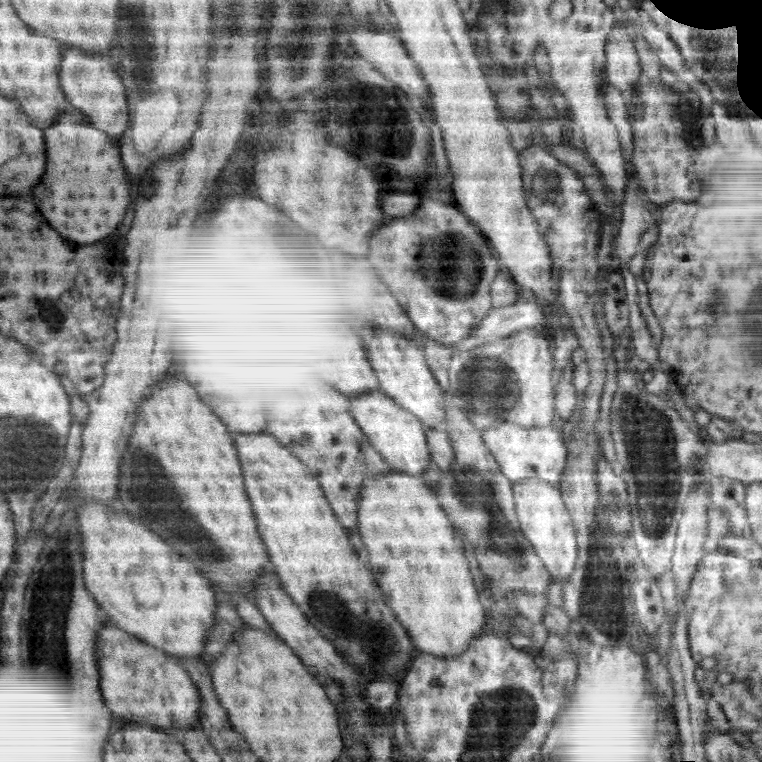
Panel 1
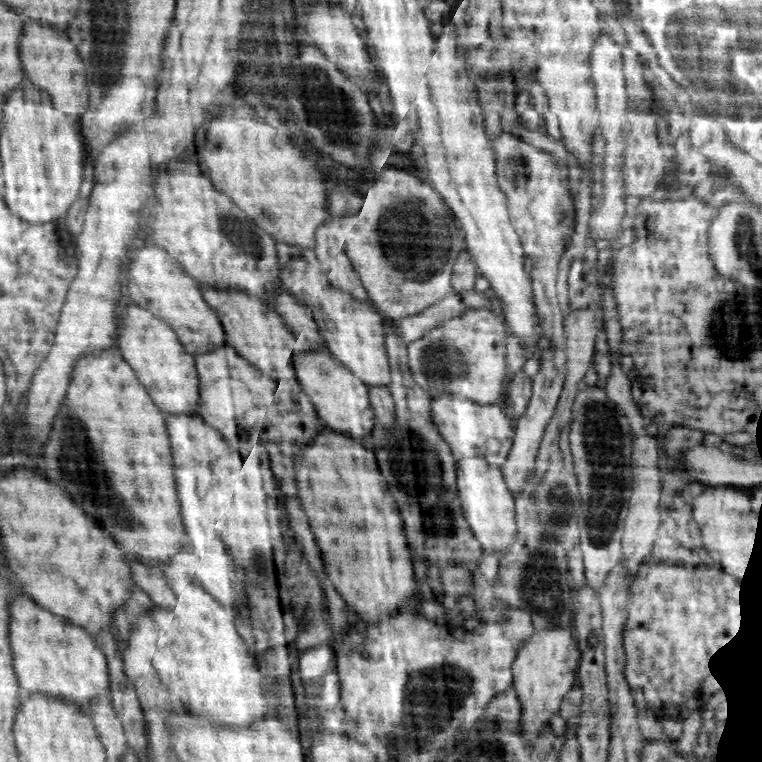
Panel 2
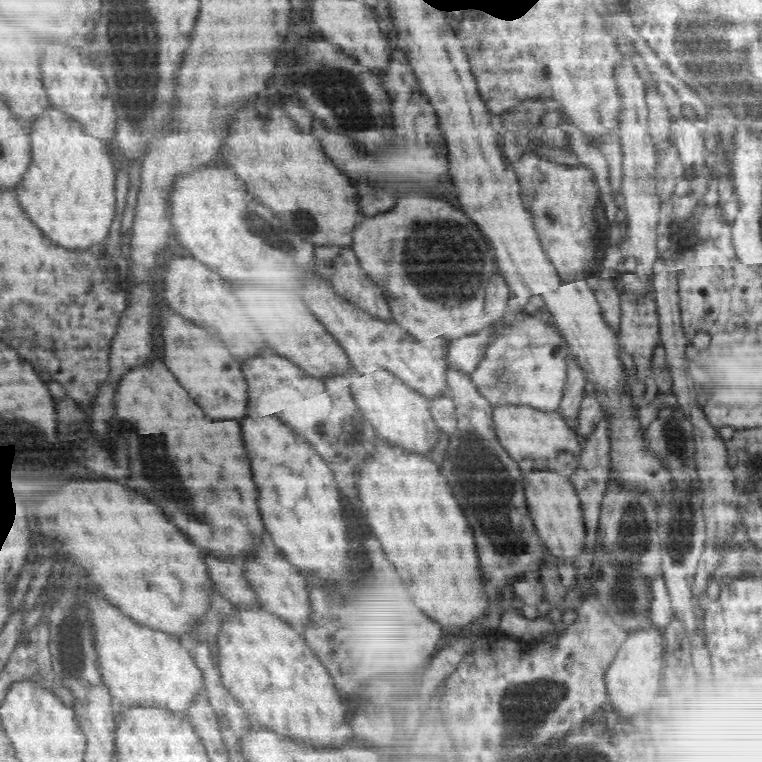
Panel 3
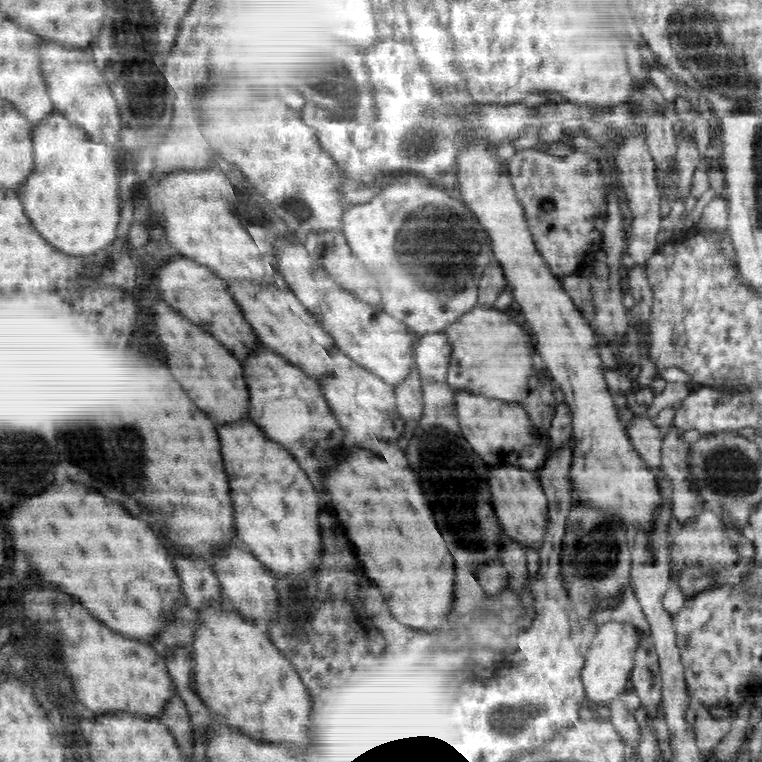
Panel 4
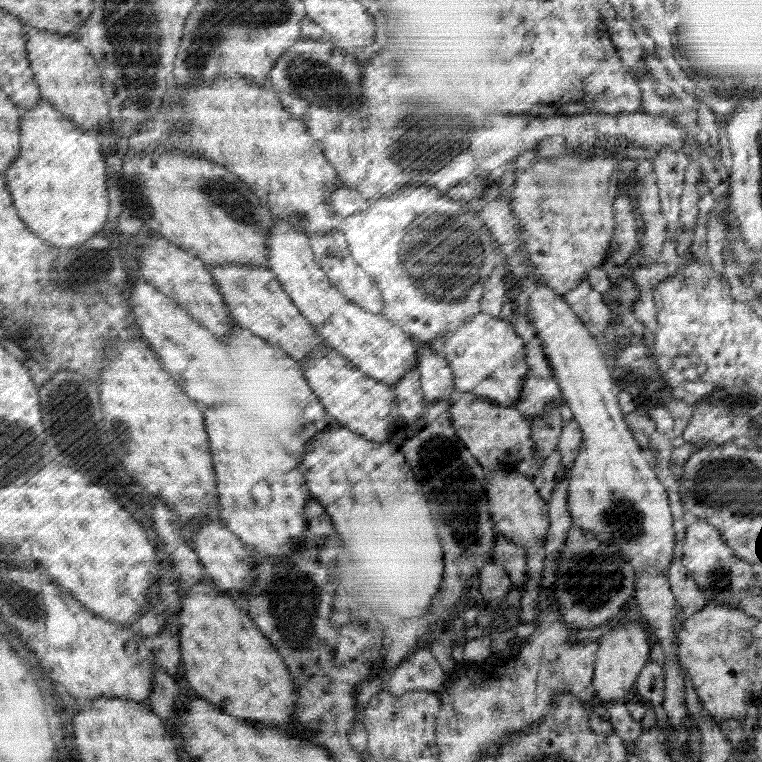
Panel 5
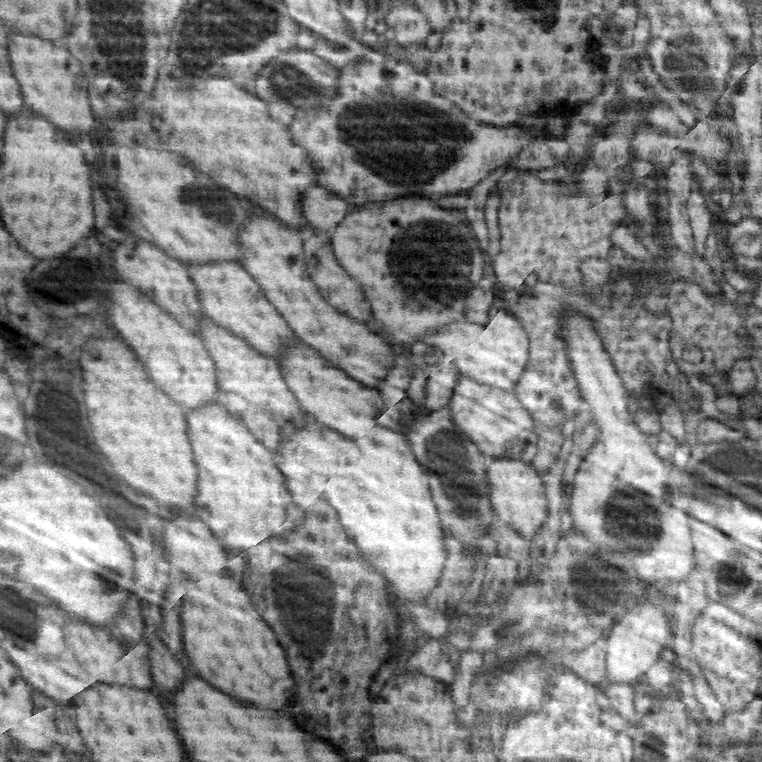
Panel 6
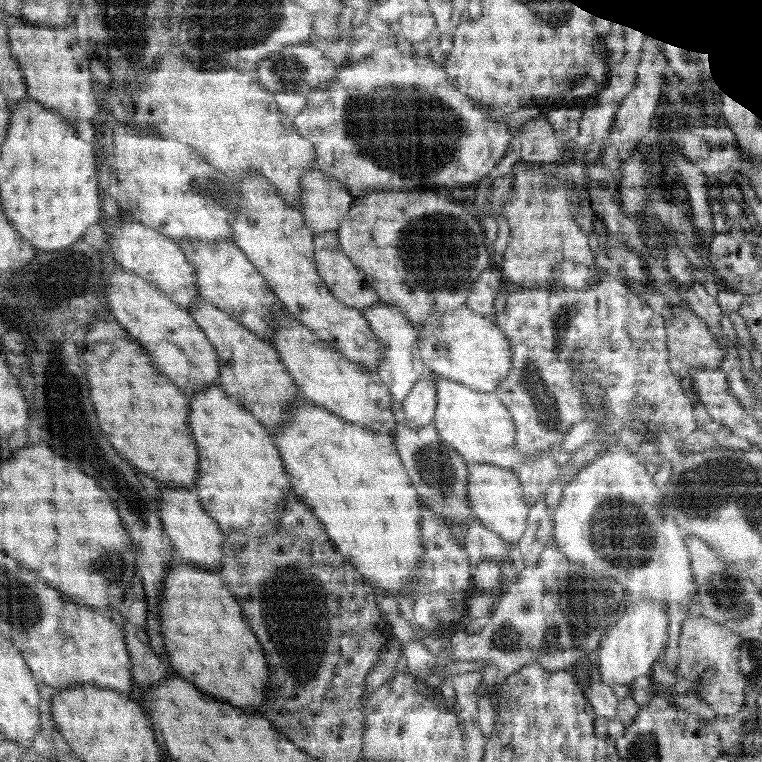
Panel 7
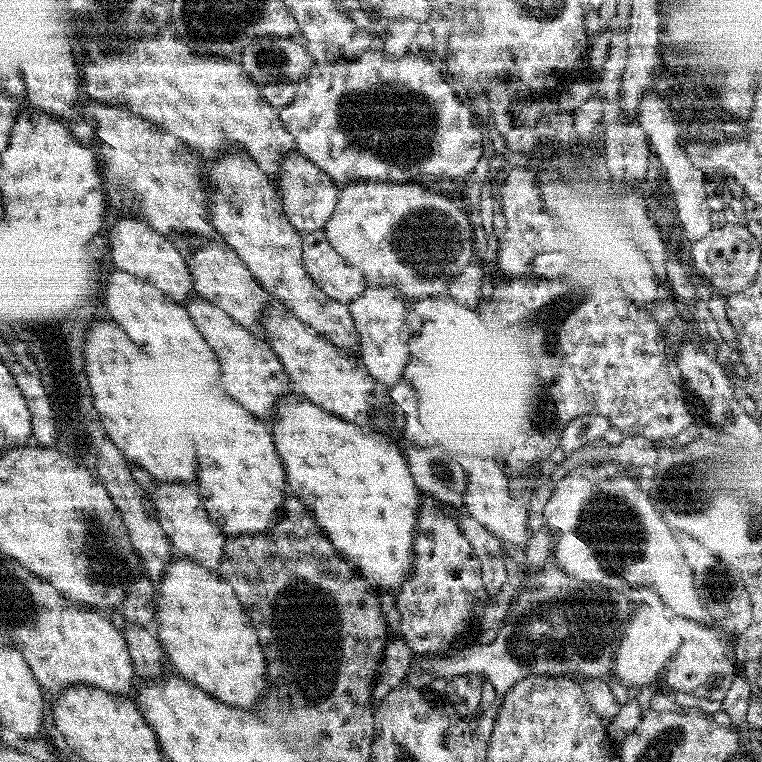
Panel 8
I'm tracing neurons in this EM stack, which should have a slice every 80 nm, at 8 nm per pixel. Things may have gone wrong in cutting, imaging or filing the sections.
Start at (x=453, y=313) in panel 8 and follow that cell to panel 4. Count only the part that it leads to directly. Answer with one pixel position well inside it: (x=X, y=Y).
(x=491, y=356)

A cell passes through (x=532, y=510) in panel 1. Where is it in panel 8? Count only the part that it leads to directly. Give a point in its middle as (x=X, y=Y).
(x=498, y=501)

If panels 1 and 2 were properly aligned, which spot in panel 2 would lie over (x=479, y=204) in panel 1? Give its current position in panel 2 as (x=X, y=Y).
(x=449, y=183)

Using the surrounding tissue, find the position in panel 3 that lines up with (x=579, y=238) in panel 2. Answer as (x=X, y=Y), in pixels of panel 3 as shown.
(x=610, y=250)

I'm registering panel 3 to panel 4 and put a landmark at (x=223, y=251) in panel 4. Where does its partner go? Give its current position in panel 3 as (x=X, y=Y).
(x=214, y=244)

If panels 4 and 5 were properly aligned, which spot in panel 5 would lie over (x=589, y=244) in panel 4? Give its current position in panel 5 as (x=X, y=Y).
(x=595, y=254)

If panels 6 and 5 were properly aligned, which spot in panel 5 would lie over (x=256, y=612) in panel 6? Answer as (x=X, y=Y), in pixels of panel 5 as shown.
(x=246, y=620)

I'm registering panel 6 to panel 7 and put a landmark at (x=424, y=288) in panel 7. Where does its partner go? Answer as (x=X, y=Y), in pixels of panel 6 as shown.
(x=414, y=296)

